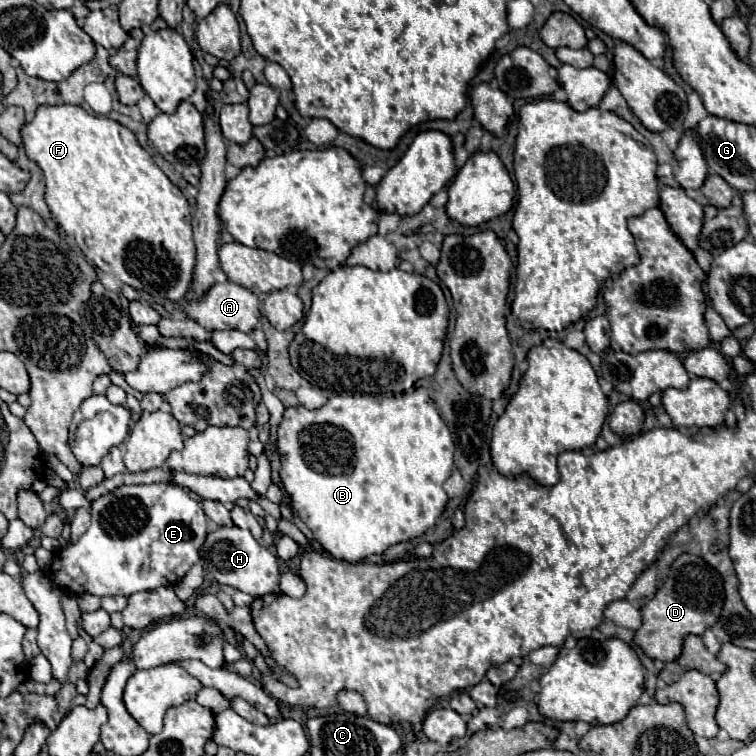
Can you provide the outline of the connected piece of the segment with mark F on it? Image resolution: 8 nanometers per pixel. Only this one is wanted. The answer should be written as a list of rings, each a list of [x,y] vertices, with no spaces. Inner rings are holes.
[[[55,104],[39,106],[35,118],[21,128],[21,136],[27,158],[43,170],[45,202],[53,218],[77,242],[89,264],[155,298],[181,300],[187,294],[195,264],[189,202],[139,146],[131,130],[107,116],[89,114],[81,106]]]

